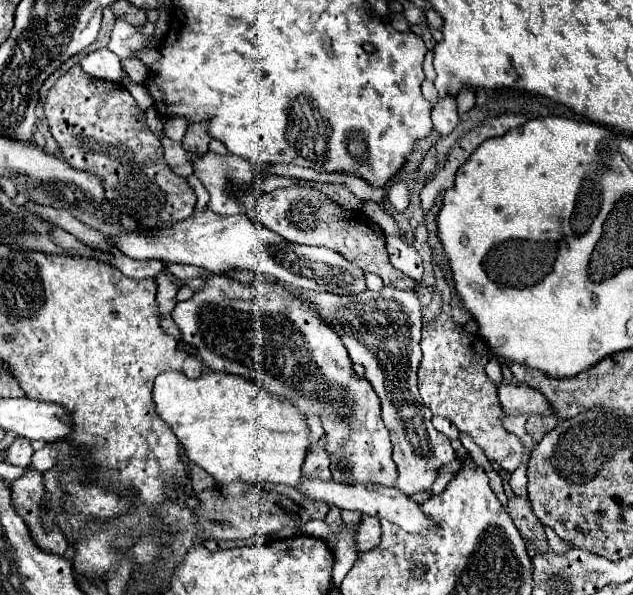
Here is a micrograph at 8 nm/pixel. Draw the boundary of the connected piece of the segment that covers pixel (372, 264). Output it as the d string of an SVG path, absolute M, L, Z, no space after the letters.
M294 185L286 189L276 189L272 193L264 193L258 198L254 219L292 243L328 247L340 253L344 259L358 265L364 273L380 275L384 285L406 291L414 287L414 279L410 279L408 275L390 265L384 247L384 231L374 221L370 221L362 211L342 209L316 189Z

